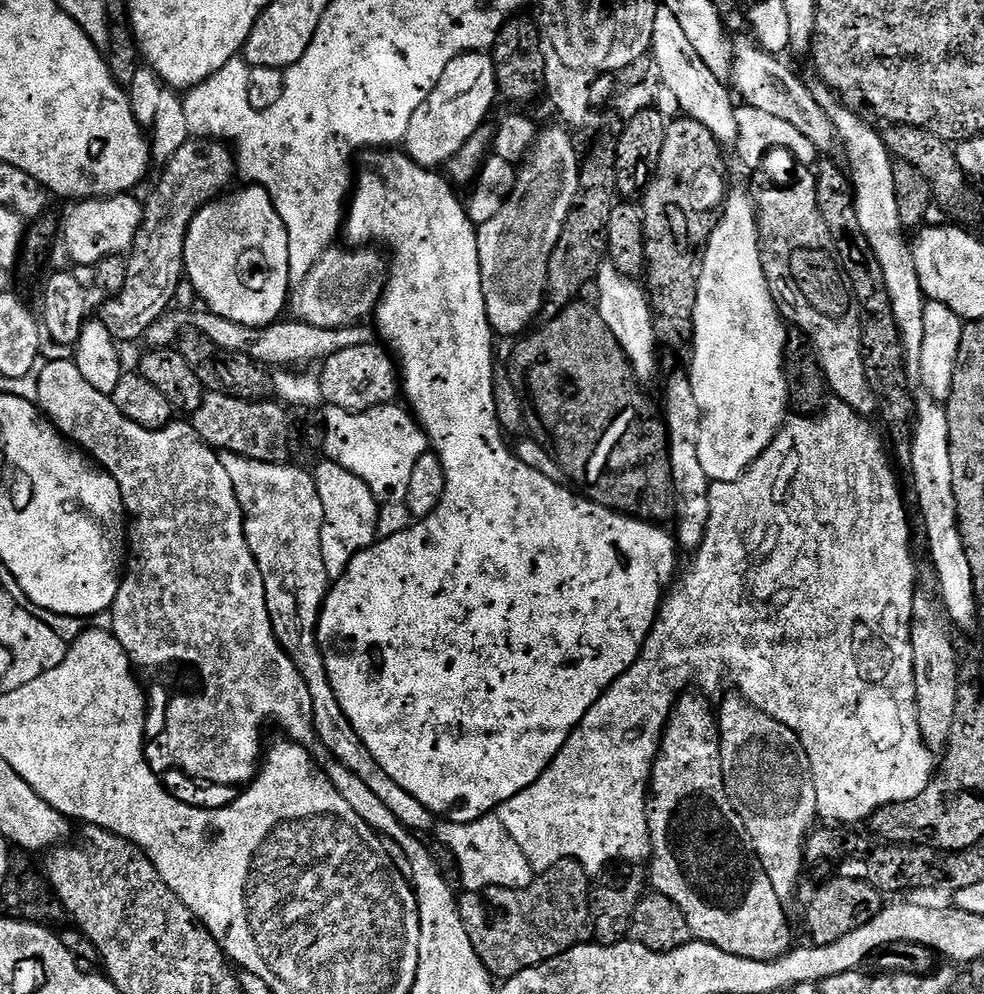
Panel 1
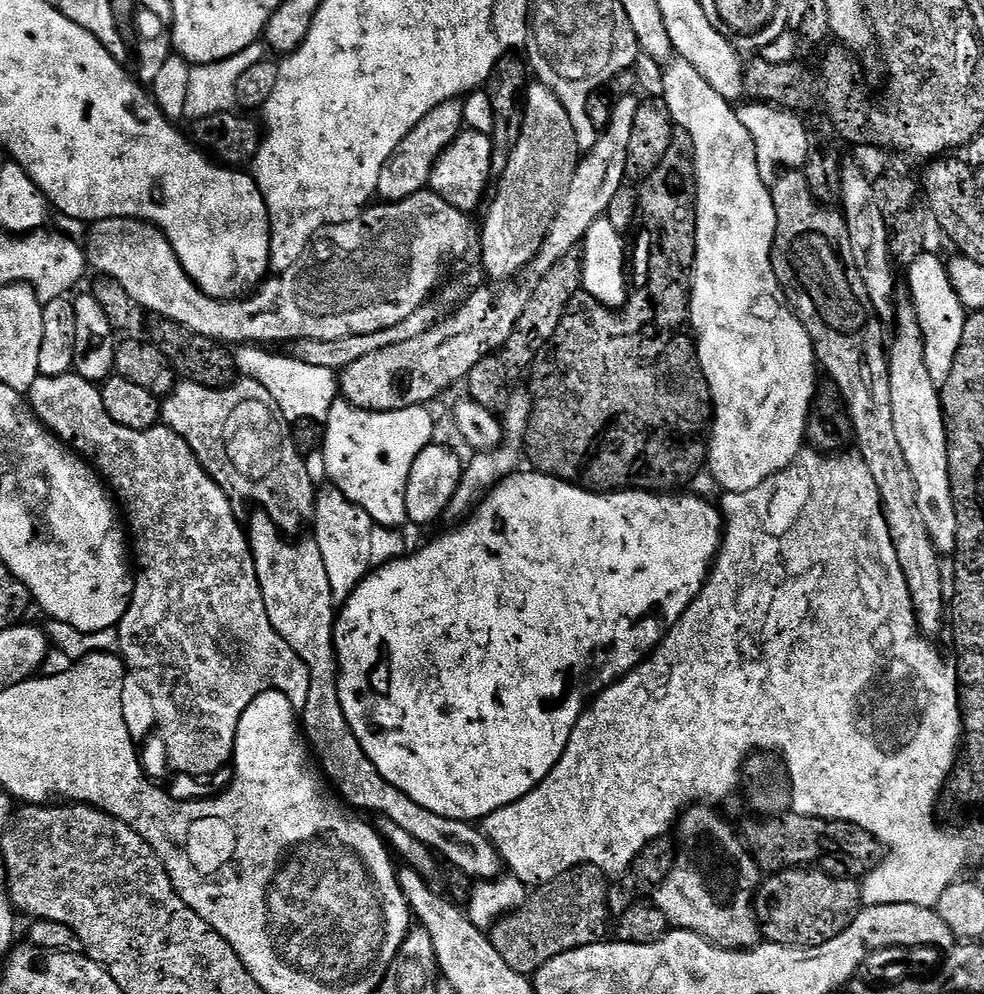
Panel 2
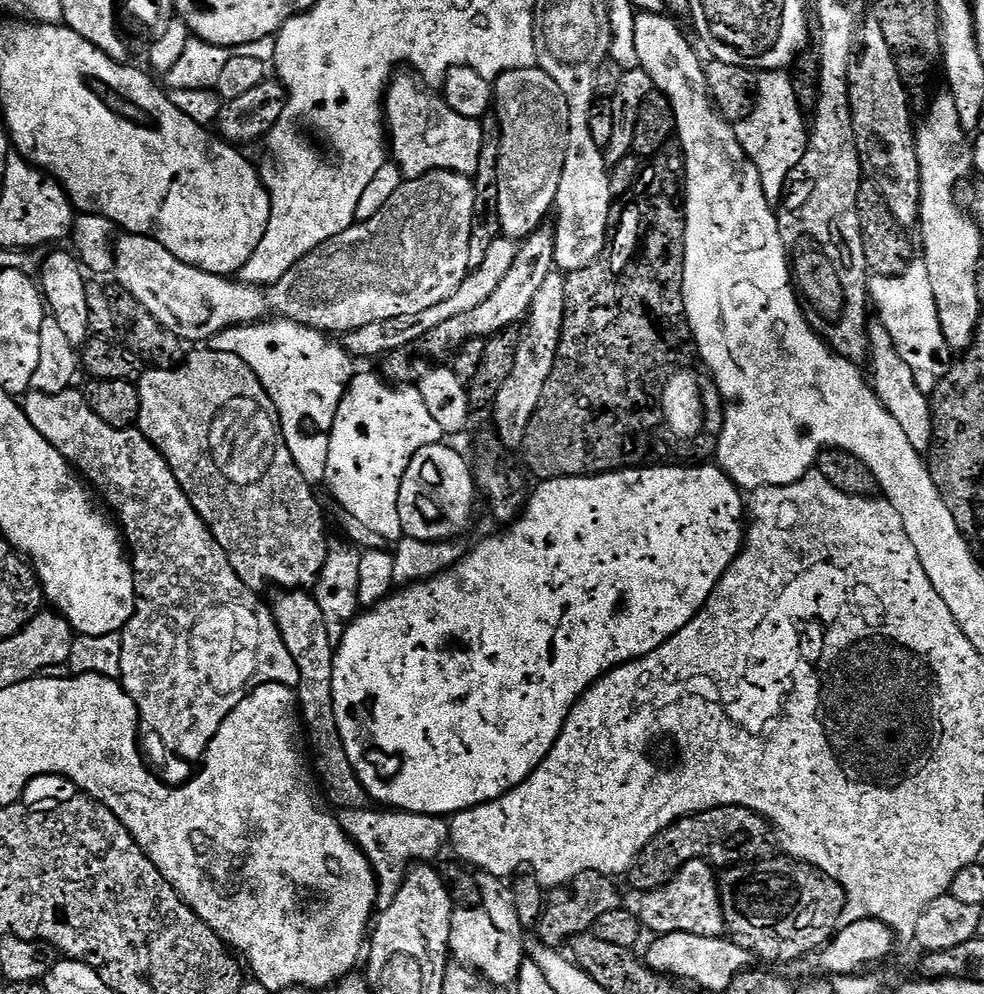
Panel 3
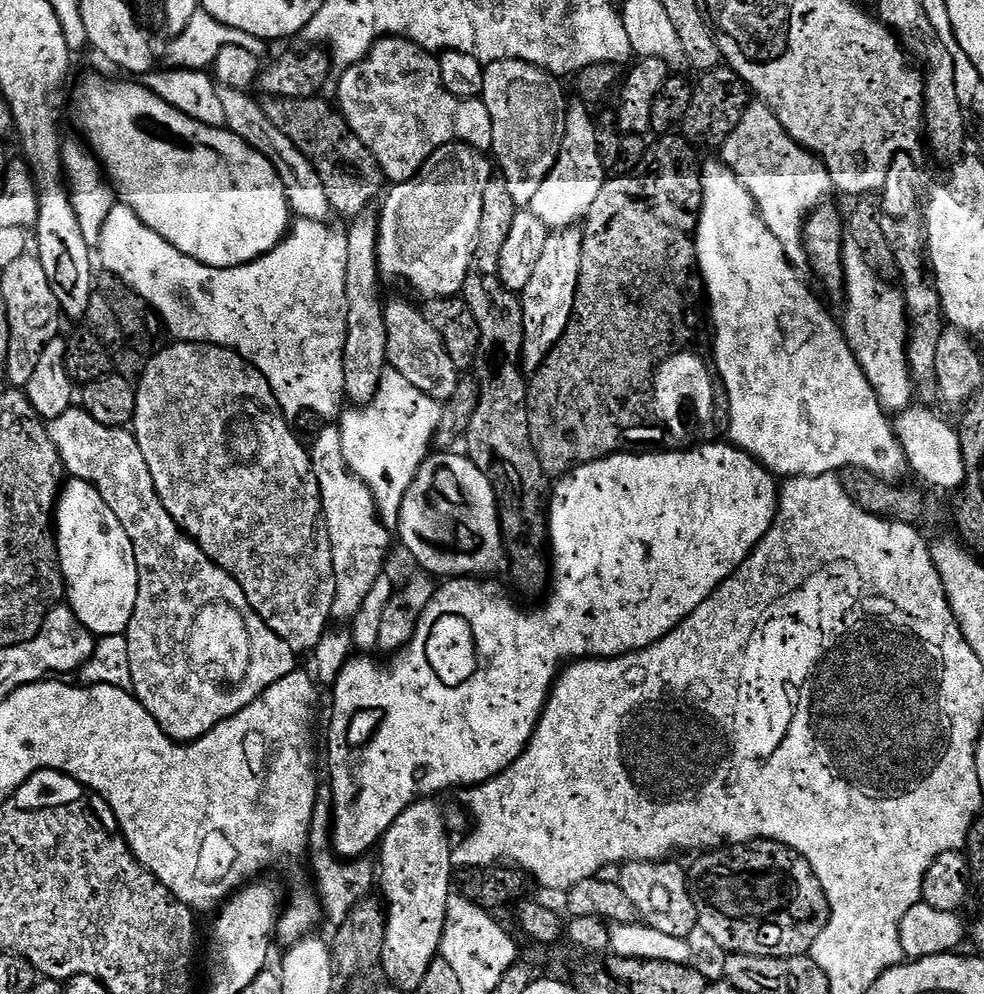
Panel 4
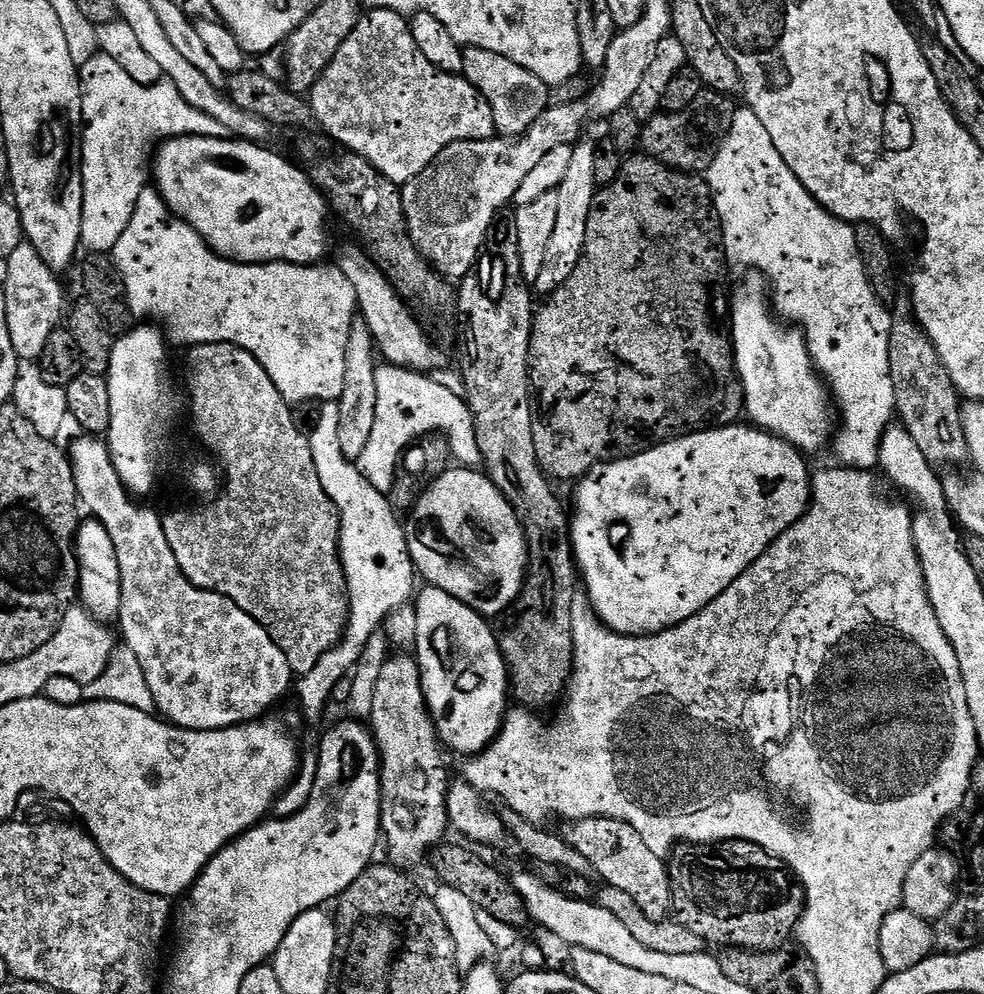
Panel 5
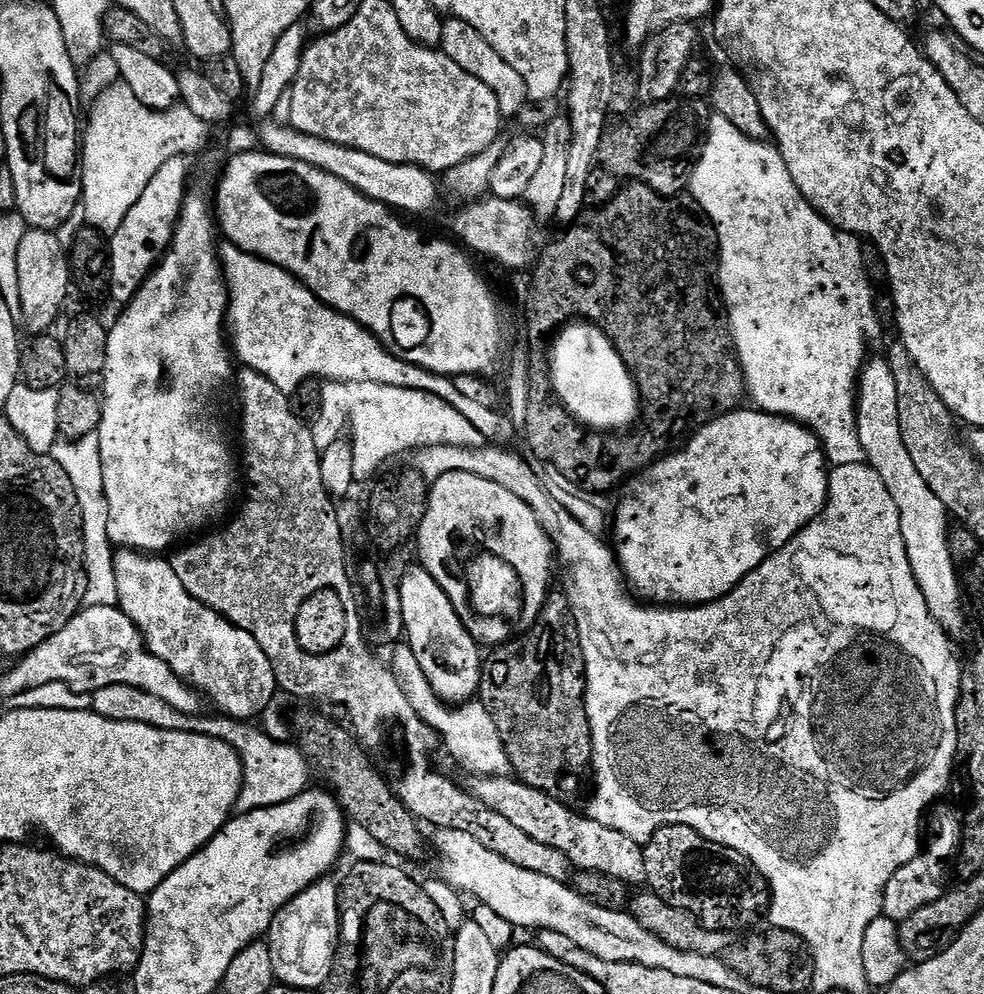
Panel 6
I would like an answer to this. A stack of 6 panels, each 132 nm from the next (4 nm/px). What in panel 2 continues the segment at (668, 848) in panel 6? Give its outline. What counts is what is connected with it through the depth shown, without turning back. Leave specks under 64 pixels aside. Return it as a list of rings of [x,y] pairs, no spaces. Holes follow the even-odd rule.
[[[790,868],[787,872],[774,872],[756,889],[756,919],[760,921],[760,931],[765,941],[798,948],[813,948],[842,934],[842,930],[852,925],[852,920],[860,913],[862,907],[860,884],[852,878],[831,880],[828,876],[819,876],[812,871],[816,870]]]

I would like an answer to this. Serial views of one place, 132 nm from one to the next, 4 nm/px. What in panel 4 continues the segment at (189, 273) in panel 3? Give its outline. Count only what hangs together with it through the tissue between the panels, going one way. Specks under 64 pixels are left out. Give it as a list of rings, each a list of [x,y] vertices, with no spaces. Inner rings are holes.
[[[457,142],[434,150],[434,154],[430,154],[430,158],[414,178],[401,184],[392,184],[382,200],[384,209],[379,209],[378,212],[379,240],[376,258],[379,275],[385,281],[401,280],[402,283],[409,284],[423,298],[443,300],[459,297],[464,291],[466,278],[472,271],[476,245],[480,238],[482,194],[486,194],[486,182],[492,179],[493,161],[477,148]]]

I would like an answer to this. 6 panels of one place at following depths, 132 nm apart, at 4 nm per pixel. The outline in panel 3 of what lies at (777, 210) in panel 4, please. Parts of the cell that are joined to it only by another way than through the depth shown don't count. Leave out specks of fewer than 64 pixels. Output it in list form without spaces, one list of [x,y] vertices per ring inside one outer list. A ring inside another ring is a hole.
[[[785,69],[764,72],[760,80],[760,97],[756,101],[756,109],[735,125],[738,142],[745,154],[755,162],[762,182],[777,194],[783,193],[784,181],[790,170],[794,170],[794,166],[802,162],[810,143],[810,132],[806,124],[804,128],[804,116],[796,101],[796,88],[788,75]]]

